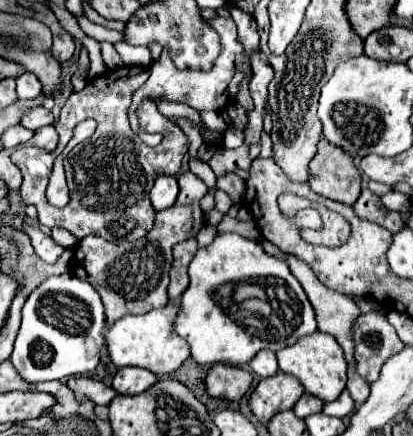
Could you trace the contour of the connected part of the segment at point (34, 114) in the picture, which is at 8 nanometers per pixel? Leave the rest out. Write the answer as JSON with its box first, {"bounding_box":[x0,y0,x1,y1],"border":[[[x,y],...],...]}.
{"bounding_box":[20,107,54,131],"border":[[[44,107],[28,109],[28,111],[22,115],[22,119],[20,119],[20,125],[26,127],[26,129],[30,129],[30,131],[36,131],[36,129],[40,129],[40,127],[44,127],[44,125],[52,125],[52,123],[54,123],[52,111],[44,109]]]}

